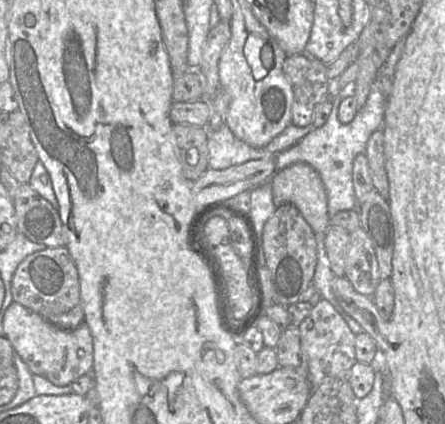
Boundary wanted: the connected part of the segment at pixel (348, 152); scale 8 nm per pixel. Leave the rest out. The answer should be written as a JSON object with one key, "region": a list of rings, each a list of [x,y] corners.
{"region":[[[355,83],[333,96],[333,107],[327,121],[318,128],[312,129],[304,138],[292,147],[278,153],[275,157],[276,171],[280,171],[294,163],[306,163],[320,175],[327,193],[329,218],[339,211],[357,207],[357,199],[352,181],[353,161],[359,154],[364,154],[366,144],[373,132],[381,129],[386,106],[386,98],[379,88],[373,88],[366,103],[359,108],[354,119],[343,124],[338,119],[341,101],[348,95],[355,97]]]}

